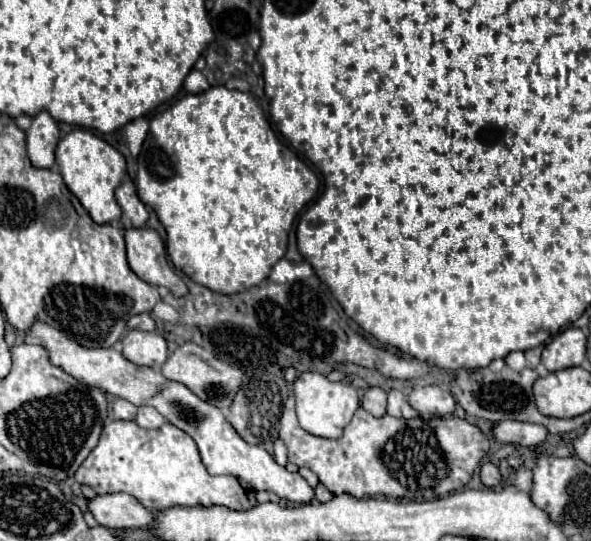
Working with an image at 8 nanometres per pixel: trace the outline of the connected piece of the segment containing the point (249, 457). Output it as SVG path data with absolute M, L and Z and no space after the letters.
M37 322L29 332L29 338L37 338L51 356L51 362L59 368L63 368L67 374L75 376L77 380L99 386L105 392L131 400L135 406L153 406L157 408L173 426L185 430L197 444L201 460L211 476L231 474L239 480L245 480L253 490L271 490L279 498L287 498L291 504L307 504L313 500L313 488L293 472L287 472L283 466L279 466L273 456L261 446L261 444L247 444L235 428L225 420L223 412L215 408L213 404L207 404L199 396L195 396L185 384L167 380L157 368L137 366L129 362L119 350L115 348L83 348L75 344L75 340L69 340L63 336L63 332Z

